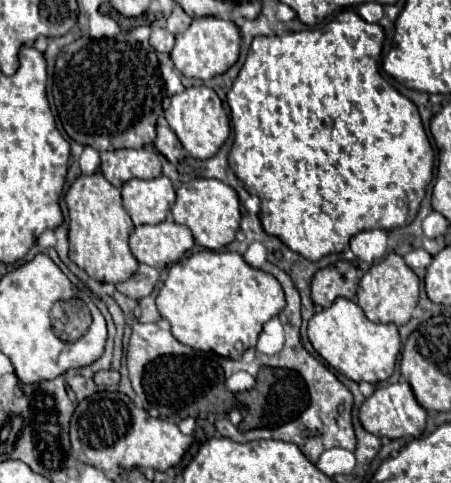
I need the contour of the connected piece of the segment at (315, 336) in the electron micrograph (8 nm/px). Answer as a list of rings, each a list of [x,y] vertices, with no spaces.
[[[337,298],[329,308],[321,310],[309,320],[307,328],[309,340],[315,352],[339,374],[353,382],[377,384],[393,374],[397,354],[401,350],[401,340],[395,324],[375,324],[369,322],[357,302],[347,298]]]

